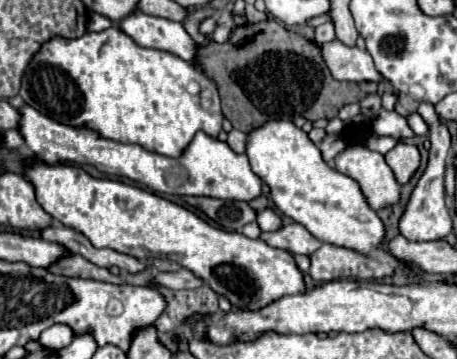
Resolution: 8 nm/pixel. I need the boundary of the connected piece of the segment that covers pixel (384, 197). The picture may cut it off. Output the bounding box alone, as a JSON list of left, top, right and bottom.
[333,144,399,210]

